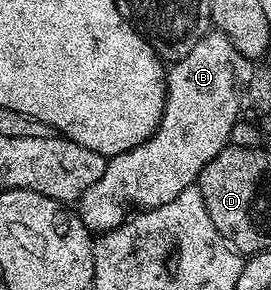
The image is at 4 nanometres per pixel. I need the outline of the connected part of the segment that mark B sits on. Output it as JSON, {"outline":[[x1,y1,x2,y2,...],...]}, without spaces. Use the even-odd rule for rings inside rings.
{"outline":[[205,34,200,44,188,52,188,56,169,67,166,76,166,103,162,122,156,132,144,140,144,144,109,159,104,168,104,176,100,176,100,180,96,180,96,184,92,184,92,188,88,188,88,192,84,192,78,199,76,213,82,217,82,223,92,232,115,230,131,217,133,210,153,210,155,206,168,204,168,200,176,200,184,188,195,185,202,169,229,143,233,125,240,121,238,109,244,103,244,87,255,71,251,59,240,53,226,34]]}

